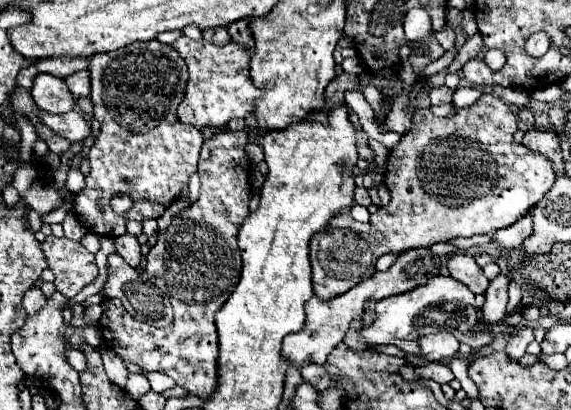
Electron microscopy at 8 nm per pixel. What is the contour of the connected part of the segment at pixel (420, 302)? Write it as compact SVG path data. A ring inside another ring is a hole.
M434 275L428 279L426 285L378 301L374 325L362 329L360 335L366 339L368 345L380 345L380 343L390 343L394 339L416 341L418 335L436 333L436 331L450 331L456 335L460 343L468 343L474 349L492 343L490 329L484 327L480 311L474 305L474 293L458 279L452 279L450 275Z

